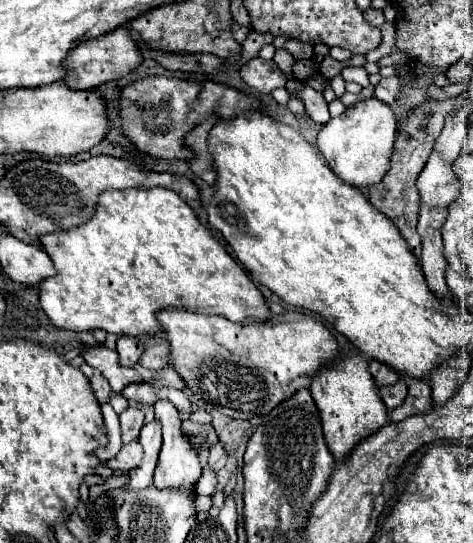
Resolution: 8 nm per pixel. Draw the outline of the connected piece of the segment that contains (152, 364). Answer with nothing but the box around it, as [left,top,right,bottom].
[139,334,169,370]

